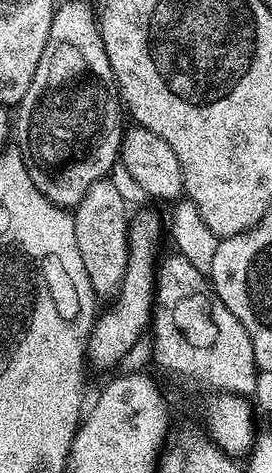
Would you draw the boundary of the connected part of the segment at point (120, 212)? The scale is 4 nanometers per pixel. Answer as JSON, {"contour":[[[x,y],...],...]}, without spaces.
{"contour":[[[112,179],[94,182],[85,197],[73,210],[76,245],[79,246],[80,257],[83,258],[84,269],[92,282],[97,298],[112,299],[118,294],[127,272],[127,245],[129,243],[129,210],[119,187]]]}

